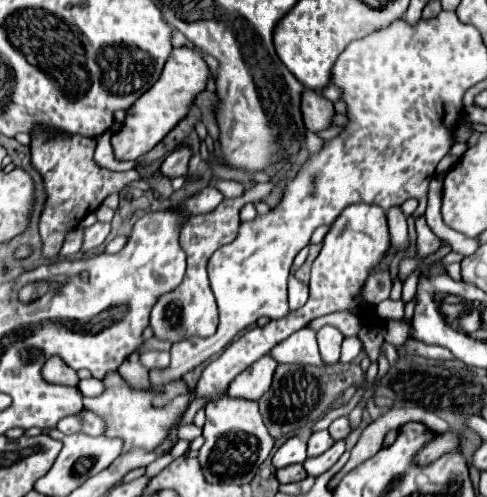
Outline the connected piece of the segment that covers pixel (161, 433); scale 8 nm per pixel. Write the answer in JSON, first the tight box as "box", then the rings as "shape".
{"box":[84,370,192,452],"shape":[[[118,370],[110,372],[110,376],[106,376],[106,380],[102,380],[102,382],[104,382],[102,396],[84,398],[84,408],[102,416],[102,420],[106,424],[104,436],[120,438],[124,442],[122,452],[130,452],[130,448],[142,448],[146,452],[158,448],[158,444],[162,444],[162,440],[166,440],[170,426],[188,408],[190,394],[192,394],[192,392],[186,392],[186,394],[176,396],[174,400],[166,402],[164,406],[154,406],[154,392],[130,392],[130,388],[126,388],[126,384],[122,384],[122,380],[118,380]]]}

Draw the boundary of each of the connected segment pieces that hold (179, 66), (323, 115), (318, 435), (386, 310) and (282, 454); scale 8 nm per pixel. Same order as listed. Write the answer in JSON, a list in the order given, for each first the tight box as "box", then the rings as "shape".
[{"box":[112,46,208,160],"shape":[[[186,46],[172,50],[160,74],[160,80],[148,92],[144,92],[144,96],[140,96],[138,102],[134,102],[134,106],[128,110],[124,126],[116,134],[112,134],[114,156],[118,160],[136,160],[148,150],[152,150],[186,116],[196,94],[204,90],[206,78],[208,78],[208,66],[198,52]]]},{"box":[302,90,334,132],"shape":[[[304,90],[302,94],[302,116],[306,122],[306,128],[310,132],[320,132],[330,128],[334,118],[334,104],[324,98],[320,92]]]},{"box":[308,430,334,456],"shape":[[[320,430],[320,432],[314,432],[308,440],[308,456],[318,456],[322,452],[326,452],[330,446],[334,444],[334,440],[330,438],[328,430]]]},{"box":[376,298,404,320],"shape":[[[388,298],[388,300],[380,302],[376,308],[378,308],[376,314],[382,320],[402,320],[402,316],[404,316],[404,302],[402,302],[402,298],[400,300]]]},{"box":[272,436,306,468],"shape":[[[292,436],[278,448],[278,452],[272,458],[272,464],[276,468],[286,468],[290,464],[298,464],[298,462],[302,464],[304,460],[306,460],[306,442],[300,440],[298,436]]]}]

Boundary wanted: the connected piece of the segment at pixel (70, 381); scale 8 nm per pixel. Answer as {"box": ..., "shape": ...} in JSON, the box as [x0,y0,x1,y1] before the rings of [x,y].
{"box":[42,356,78,386],"shape":[[[52,356],[50,360],[46,360],[46,364],[42,368],[42,376],[44,376],[44,380],[48,380],[52,384],[66,384],[66,386],[78,384],[76,370],[66,366],[60,356]]]}

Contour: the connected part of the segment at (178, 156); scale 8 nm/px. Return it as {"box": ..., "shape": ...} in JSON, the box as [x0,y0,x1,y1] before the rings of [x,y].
{"box":[160,148,192,178],"shape":[[[180,148],[180,150],[174,150],[174,152],[170,152],[164,160],[162,160],[162,164],[160,164],[160,172],[162,172],[162,176],[166,176],[166,178],[176,178],[176,176],[186,176],[188,174],[188,160],[190,160],[190,156],[192,156],[192,152],[190,152],[190,148]]]}

